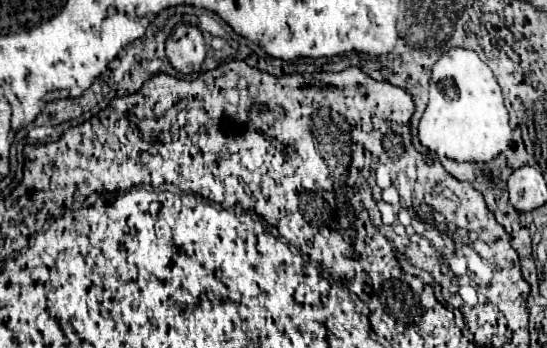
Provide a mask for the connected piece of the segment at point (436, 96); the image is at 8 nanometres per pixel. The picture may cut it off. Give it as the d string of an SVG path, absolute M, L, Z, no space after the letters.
M454 48L440 56L432 68L430 100L418 124L422 146L456 162L490 162L508 146L512 130L500 86L492 70L474 50Z

